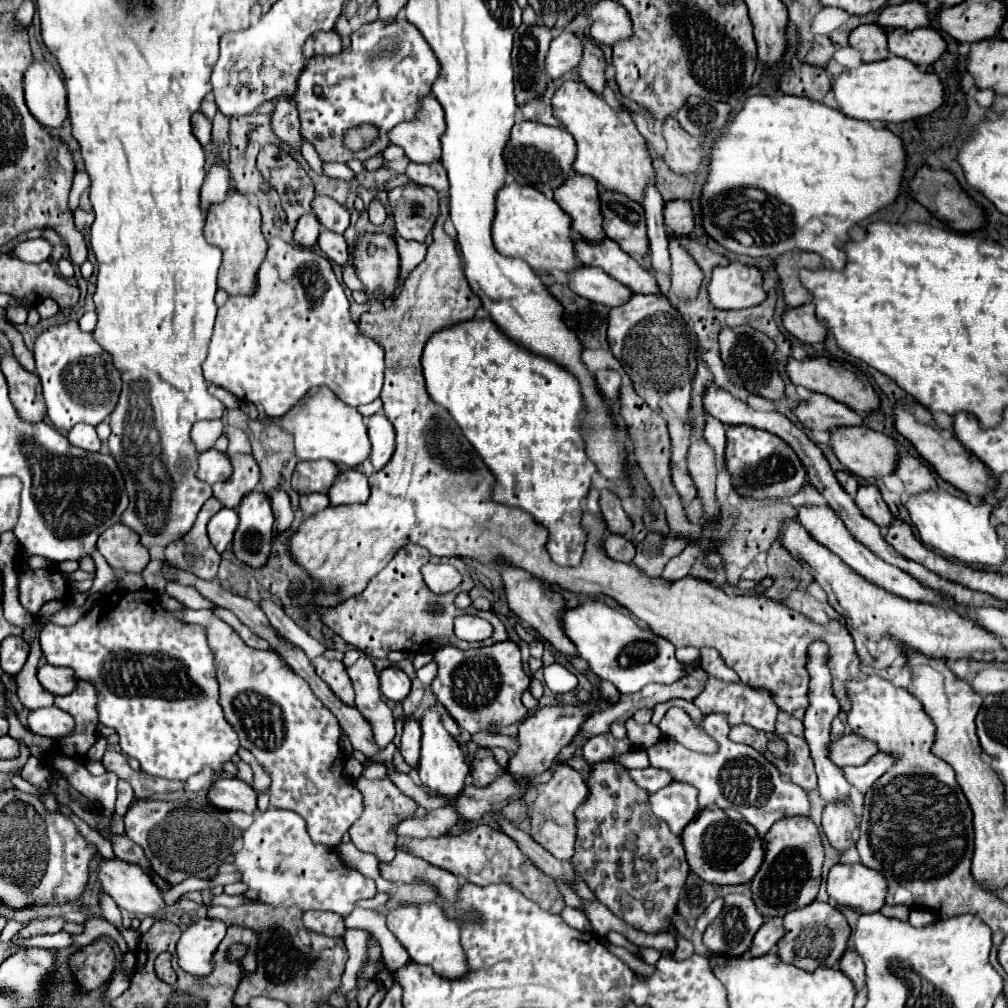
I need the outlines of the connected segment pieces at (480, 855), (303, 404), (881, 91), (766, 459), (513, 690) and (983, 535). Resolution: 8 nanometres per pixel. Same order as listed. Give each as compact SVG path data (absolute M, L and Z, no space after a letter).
M485 824L475 826L459 836L439 836L439 838L423 838L423 840L405 836L405 838L397 840L395 850L409 852L429 864L447 868L455 876L461 876L467 882L477 884L477 886L487 886L487 884L497 884L497 882L509 884L515 890L519 890L523 896L531 898L541 908L545 908L547 912L553 912L553 914L559 914L561 908L565 906L563 896L557 890L553 878L543 874L543 870L539 870L537 866L533 866L533 862L517 848L515 840L501 834L501 830L495 830Z
M329 388L312 389L301 402L297 402L280 421L269 421L263 408L257 405L259 421L262 424L274 424L283 426L287 432L295 438L295 454L299 460L331 460L335 464L345 464L349 468L359 466L369 458L369 438L367 438L367 426L363 424L363 416L357 412L357 408L347 406L341 402Z
M889 56L885 60L861 64L853 70L841 72L831 80L831 92L843 114L865 122L913 120L931 114L943 102L943 86L937 74L923 72L913 62L899 56Z
M733 426L727 430L725 462L733 488L741 496L751 496L755 500L793 496L803 488L805 482L805 468L801 466L795 450L779 436L751 426Z
M505 640L471 650L459 650L457 646L445 644L435 650L433 660L437 662L439 670L431 682L431 690L437 702L443 704L451 718L469 734L477 734L481 730L493 732L493 724L497 728L505 728L527 718L527 708L521 702L521 694L529 688L531 678L523 670L521 652L515 642Z
M923 492L917 496L909 496L901 500L901 504L907 508L911 524L919 530L919 536L923 544L929 548L943 552L945 556L957 558L965 564L983 564L993 566L1003 562L1005 550L995 534L995 526L989 520L991 506L981 502L969 502L967 498L957 498L947 492Z

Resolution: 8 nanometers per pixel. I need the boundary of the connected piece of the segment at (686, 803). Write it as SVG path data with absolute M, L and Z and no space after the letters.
M671 782L663 790L649 796L651 810L657 818L667 822L673 834L681 834L683 828L695 818L697 790L683 782Z

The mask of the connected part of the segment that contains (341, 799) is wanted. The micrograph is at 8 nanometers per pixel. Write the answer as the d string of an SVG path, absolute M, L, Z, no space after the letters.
M183 608L179 612L187 624L207 626L207 640L215 650L219 668L221 706L225 718L247 748L271 776L271 806L297 812L307 822L307 832L315 842L339 846L341 836L363 814L363 794L343 778L343 754L339 748L341 728L337 718L315 698L303 678L299 678L277 654L253 650L209 610Z

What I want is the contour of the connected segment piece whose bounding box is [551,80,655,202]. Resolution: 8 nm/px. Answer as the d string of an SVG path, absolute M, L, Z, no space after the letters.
M567 80L555 90L551 98L553 116L563 124L563 128L577 142L577 156L573 170L595 178L603 188L623 192L633 200L643 200L643 190L653 180L655 172L651 166L651 156L645 138L639 134L631 114L627 110L613 110L605 100L601 100L585 82Z

